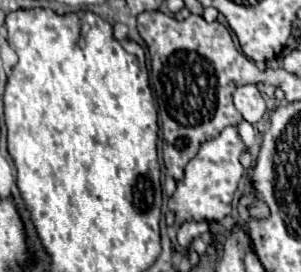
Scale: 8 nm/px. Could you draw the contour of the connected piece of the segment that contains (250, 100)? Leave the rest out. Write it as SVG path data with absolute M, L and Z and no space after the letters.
M247 84L247 86L239 86L235 92L233 92L233 102L235 102L235 108L243 114L243 118L249 122L249 124L257 124L267 106L265 106L265 100L263 96L259 94L257 86L255 84Z

